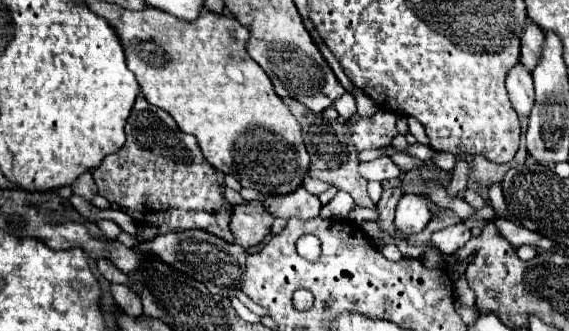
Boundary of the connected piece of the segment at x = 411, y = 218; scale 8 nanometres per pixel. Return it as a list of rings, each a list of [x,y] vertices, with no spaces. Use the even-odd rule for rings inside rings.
[[[404,194],[396,206],[396,232],[400,238],[418,234],[430,222],[430,200],[418,194]]]

